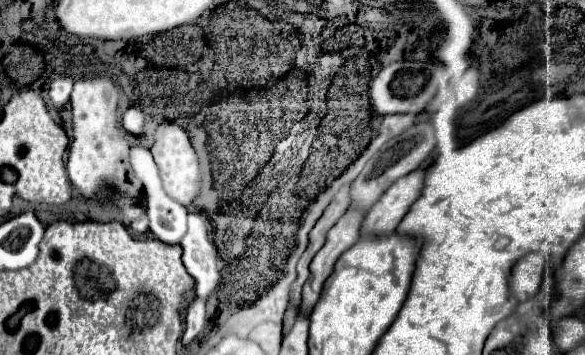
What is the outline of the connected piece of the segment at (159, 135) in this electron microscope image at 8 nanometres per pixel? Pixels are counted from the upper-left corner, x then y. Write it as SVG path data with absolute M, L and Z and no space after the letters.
M162 121L156 127L154 133L154 145L152 145L152 157L158 165L162 187L174 201L184 201L184 207L190 207L194 199L202 191L202 171L200 171L200 161L196 155L196 149L186 133L186 129L174 121Z

